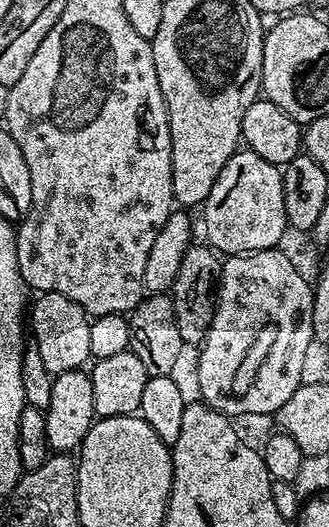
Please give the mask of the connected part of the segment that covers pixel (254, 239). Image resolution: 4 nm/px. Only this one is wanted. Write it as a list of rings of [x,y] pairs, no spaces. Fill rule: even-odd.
[[[237,150],[230,158],[230,162],[222,166],[222,174],[218,174],[214,190],[210,190],[202,205],[204,232],[209,240],[207,243],[220,254],[243,254],[276,248],[284,236],[284,231],[289,231],[290,228],[286,218],[286,206],[282,203],[283,195],[284,178],[277,165],[266,162],[266,158],[258,158],[258,154],[253,152]]]

